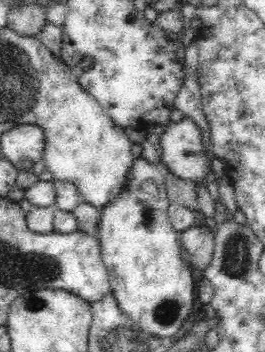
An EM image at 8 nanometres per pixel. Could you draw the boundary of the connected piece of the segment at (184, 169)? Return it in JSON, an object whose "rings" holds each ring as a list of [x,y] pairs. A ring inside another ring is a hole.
{"rings":[[[184,116],[178,123],[171,121],[166,124],[164,133],[160,135],[162,155],[160,164],[165,171],[170,171],[180,179],[194,182],[194,185],[202,182],[206,186],[207,160],[209,159],[204,153],[202,145],[202,135],[200,128],[191,118]]]}

